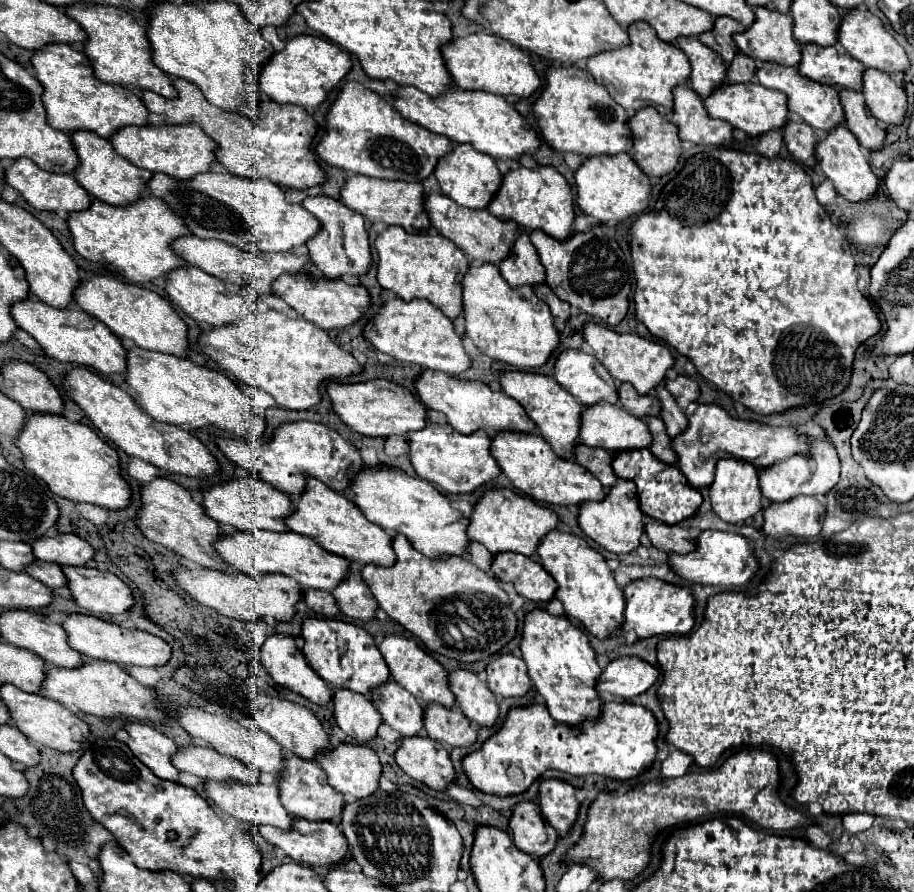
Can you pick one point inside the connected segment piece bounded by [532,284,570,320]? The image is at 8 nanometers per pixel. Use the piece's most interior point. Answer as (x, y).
(558, 307)

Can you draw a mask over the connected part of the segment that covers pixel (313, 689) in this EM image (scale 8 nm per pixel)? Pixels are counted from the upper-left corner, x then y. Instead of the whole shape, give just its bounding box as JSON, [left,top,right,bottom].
[262,634,334,706]

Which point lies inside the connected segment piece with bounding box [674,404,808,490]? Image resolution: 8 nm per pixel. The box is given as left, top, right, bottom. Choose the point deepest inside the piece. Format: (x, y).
(712, 432)

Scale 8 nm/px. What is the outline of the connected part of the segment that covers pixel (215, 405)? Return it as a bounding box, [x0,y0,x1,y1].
[124,348,264,440]

